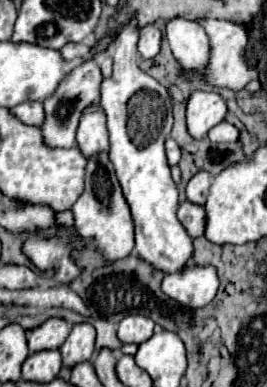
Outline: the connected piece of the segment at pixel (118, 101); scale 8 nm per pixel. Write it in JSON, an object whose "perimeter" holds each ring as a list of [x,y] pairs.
{"perimeter":[[[132,19],[128,25],[124,25],[118,31],[116,41],[112,43],[110,51],[114,53],[114,71],[110,77],[102,81],[100,87],[100,107],[106,113],[106,125],[110,133],[110,161],[116,169],[116,177],[122,185],[124,197],[134,217],[136,253],[162,273],[180,273],[180,269],[186,269],[188,261],[192,259],[194,245],[192,245],[192,237],[186,233],[186,229],[180,225],[176,217],[178,189],[170,177],[170,167],[164,155],[164,139],[172,131],[172,123],[174,123],[172,99],[164,85],[160,85],[154,77],[150,77],[140,69],[140,55],[136,51],[136,45],[138,45],[138,27],[136,21]]]}

